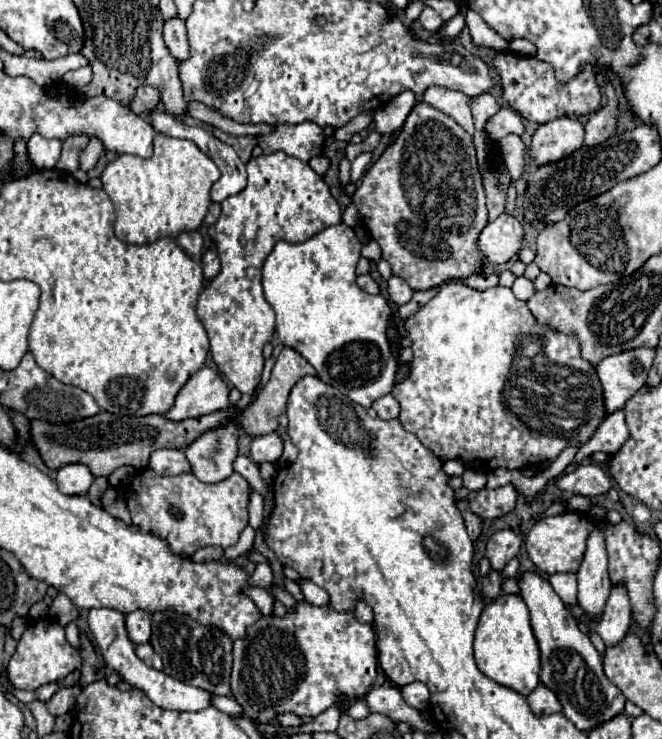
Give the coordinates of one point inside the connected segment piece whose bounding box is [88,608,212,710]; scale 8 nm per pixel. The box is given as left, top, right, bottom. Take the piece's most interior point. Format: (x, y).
(108, 628)

